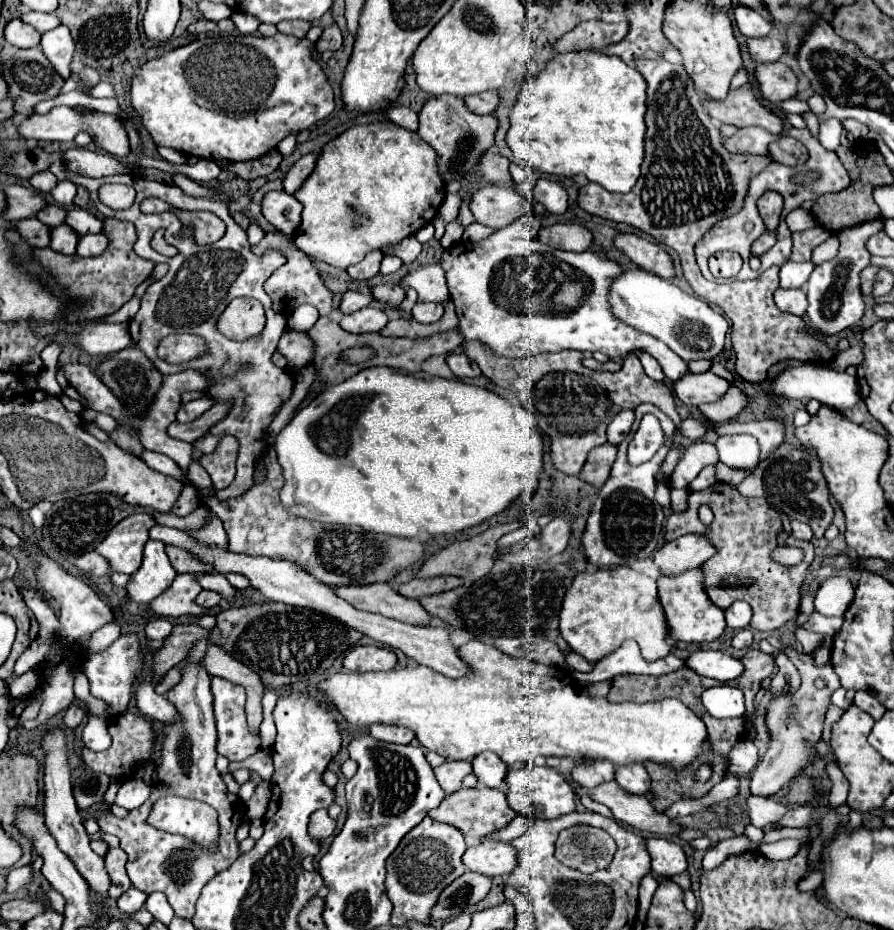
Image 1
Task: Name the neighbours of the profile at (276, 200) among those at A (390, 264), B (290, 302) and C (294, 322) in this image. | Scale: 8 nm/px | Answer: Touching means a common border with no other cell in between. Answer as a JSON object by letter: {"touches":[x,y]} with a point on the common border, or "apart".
{"A":"apart","B":{"touches":[284,232]},"C":"apart"}

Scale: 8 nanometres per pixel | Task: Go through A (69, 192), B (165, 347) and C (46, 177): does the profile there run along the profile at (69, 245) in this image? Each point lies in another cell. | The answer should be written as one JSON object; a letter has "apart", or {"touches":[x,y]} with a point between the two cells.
{"A":"apart","B":"apart","C":"apart"}

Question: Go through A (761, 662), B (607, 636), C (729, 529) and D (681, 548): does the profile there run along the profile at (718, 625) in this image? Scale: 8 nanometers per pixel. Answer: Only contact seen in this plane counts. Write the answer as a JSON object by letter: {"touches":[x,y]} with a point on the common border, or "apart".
{"A":"apart","B":{"touches":[664,613]},"C":{"touches":[707,592]},"D":{"touches":[680,572]}}

